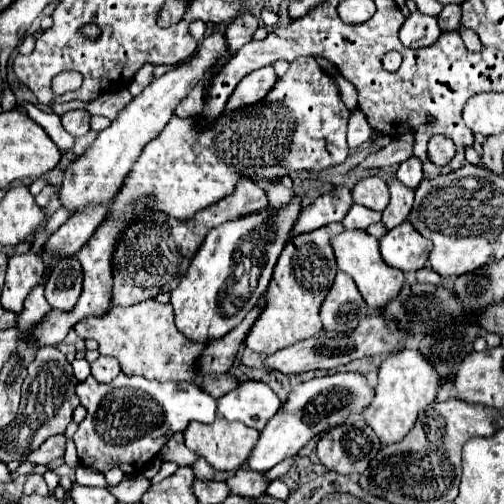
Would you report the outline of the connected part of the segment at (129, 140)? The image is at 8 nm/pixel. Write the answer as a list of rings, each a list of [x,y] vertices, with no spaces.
[[[214,31],[210,37],[204,37],[200,41],[198,51],[192,55],[192,59],[172,67],[162,77],[154,79],[140,95],[136,95],[112,121],[112,125],[98,133],[96,141],[86,149],[82,157],[72,161],[68,169],[64,171],[64,183],[60,187],[60,201],[62,207],[76,213],[76,209],[84,209],[84,205],[90,203],[104,203],[112,201],[114,195],[120,191],[124,179],[128,177],[132,165],[138,161],[144,147],[160,135],[160,131],[168,125],[168,121],[174,115],[176,105],[180,99],[184,99],[196,83],[204,77],[212,65],[216,65],[228,51],[226,37],[222,31]]]

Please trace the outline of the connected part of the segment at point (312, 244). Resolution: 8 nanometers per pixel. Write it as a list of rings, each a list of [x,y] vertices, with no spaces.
[[[330,223],[320,229],[294,235],[288,241],[288,245],[280,253],[280,259],[274,267],[274,275],[266,291],[266,305],[262,307],[260,317],[254,321],[254,325],[250,327],[244,339],[244,343],[254,353],[268,355],[268,353],[274,353],[276,349],[282,349],[284,345],[294,345],[296,341],[302,341],[320,333],[322,329],[322,321],[318,315],[320,301],[324,301],[338,273],[330,239],[342,229],[344,229],[342,223]]]

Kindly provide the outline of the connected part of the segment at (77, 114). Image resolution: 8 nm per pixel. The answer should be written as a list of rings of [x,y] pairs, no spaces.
[[[68,111],[62,115],[62,125],[72,137],[86,135],[90,131],[90,113],[88,111]]]

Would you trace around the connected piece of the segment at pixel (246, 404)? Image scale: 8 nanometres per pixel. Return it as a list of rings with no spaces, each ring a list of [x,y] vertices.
[[[242,381],[216,403],[220,417],[228,421],[240,421],[258,431],[266,427],[270,417],[282,405],[276,393],[262,381]]]

